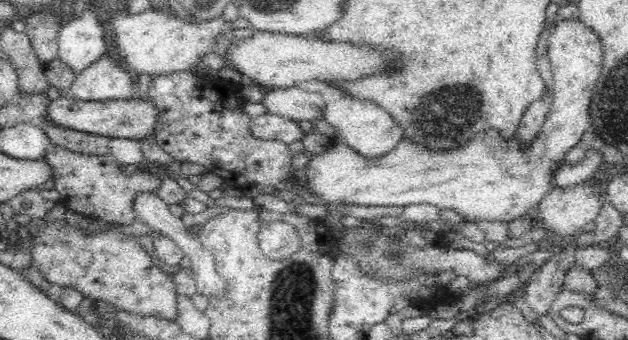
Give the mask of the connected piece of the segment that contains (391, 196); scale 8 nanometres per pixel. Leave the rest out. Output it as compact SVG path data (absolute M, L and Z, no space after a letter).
M557 19L556 25L551 29L551 32L547 40L548 46L548 56L550 58L550 65L552 68L554 90L552 104L541 126L541 132L536 136L534 142L531 145L523 145L517 136L513 136L509 141L503 141L501 137L501 132L496 128L489 128L487 132L483 134L477 134L471 142L467 142L465 146L461 148L451 148L451 150L437 151L429 150L429 148L423 148L419 144L413 144L413 142L407 142L407 140L401 140L397 146L393 148L392 152L386 153L379 158L367 158L361 157L359 153L353 151L353 149L347 147L345 143L333 142L326 152L322 154L317 154L314 158L311 158L308 162L307 168L305 168L305 182L308 182L308 188L311 188L315 196L322 198L322 203L347 203L349 205L359 205L359 206L407 206L408 204L433 204L439 209L449 209L455 211L458 215L461 215L465 221L475 223L476 221L487 220L487 221L513 221L517 218L522 218L526 214L527 210L532 207L538 206L539 202L543 200L543 197L552 189L554 185L553 173L559 165L565 164L563 162L565 154L569 153L571 148L575 145L580 145L581 138L585 135L585 131L591 127L591 112L590 104L593 100L593 95L595 92L595 86L597 86L597 80L600 77L602 69L603 60L603 45L601 44L601 39L597 33L589 29L587 25L583 24L579 19L572 20L562 20Z

